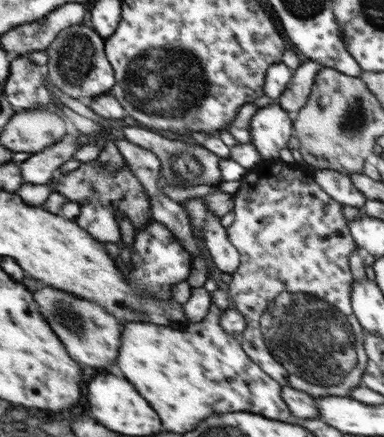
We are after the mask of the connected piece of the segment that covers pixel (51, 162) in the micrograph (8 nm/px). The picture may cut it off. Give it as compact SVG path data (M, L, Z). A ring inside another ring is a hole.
M68 134L62 141L54 143L44 151L30 154L20 163L24 183L46 185L56 177L58 170L66 161L73 159L74 153L82 145L78 143L78 135Z

